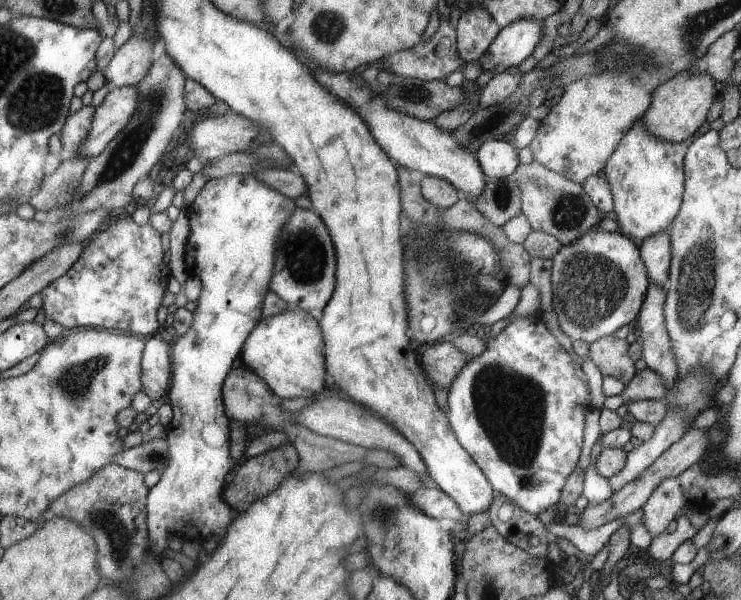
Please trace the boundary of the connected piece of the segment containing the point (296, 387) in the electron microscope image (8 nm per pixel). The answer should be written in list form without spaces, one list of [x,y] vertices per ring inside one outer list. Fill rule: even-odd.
[[[288,305],[284,312],[269,317],[263,317],[251,336],[248,338],[243,355],[241,356],[243,366],[252,369],[258,376],[262,377],[281,398],[314,398],[324,392],[327,373],[325,360],[325,340],[319,321],[312,313]]]

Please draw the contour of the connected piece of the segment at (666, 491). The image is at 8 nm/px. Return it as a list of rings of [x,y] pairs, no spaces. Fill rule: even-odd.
[[[677,477],[665,478],[650,495],[650,498],[646,501],[646,504],[641,508],[643,510],[643,515],[646,520],[644,524],[646,528],[651,532],[653,536],[653,542],[655,536],[660,533],[664,533],[668,524],[671,520],[674,520],[676,512],[683,508],[686,504],[685,496],[683,495],[679,480]]]

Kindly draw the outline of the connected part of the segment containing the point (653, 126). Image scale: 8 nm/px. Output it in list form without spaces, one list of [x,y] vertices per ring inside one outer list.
[[[702,71],[694,75],[678,73],[656,87],[651,106],[643,116],[643,121],[648,130],[661,140],[679,143],[692,136],[706,122],[708,108],[714,104],[714,98],[716,98],[716,82],[708,73]]]

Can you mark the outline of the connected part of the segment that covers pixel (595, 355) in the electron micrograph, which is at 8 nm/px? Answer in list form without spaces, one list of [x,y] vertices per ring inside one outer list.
[[[610,335],[589,344],[589,358],[601,368],[602,374],[611,374],[627,385],[638,372],[630,355],[626,339]]]

